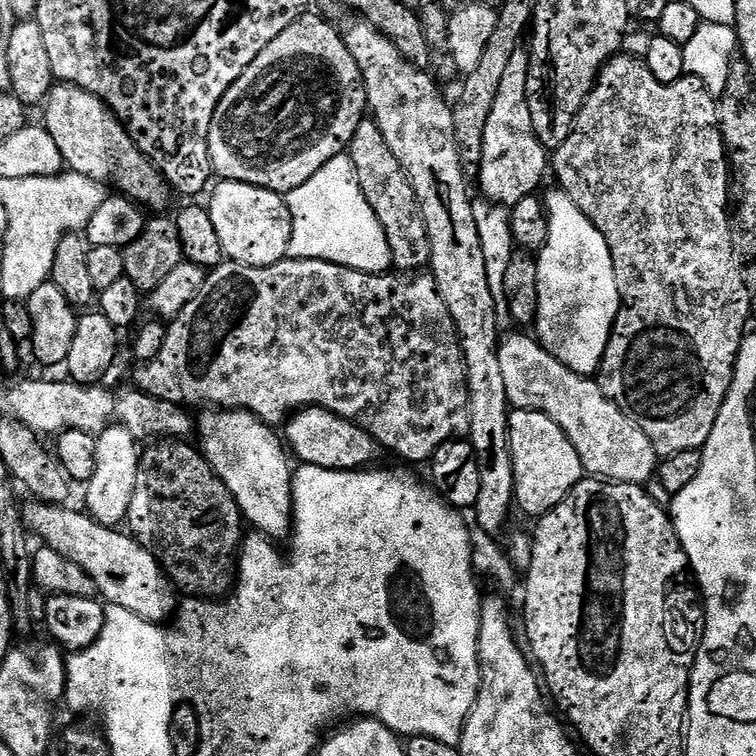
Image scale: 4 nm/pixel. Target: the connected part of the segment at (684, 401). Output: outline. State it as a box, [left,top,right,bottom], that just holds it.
[550,54,754,458]

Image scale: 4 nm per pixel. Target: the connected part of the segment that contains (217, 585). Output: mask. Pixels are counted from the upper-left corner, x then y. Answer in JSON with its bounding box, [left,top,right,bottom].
[126,438,242,598]

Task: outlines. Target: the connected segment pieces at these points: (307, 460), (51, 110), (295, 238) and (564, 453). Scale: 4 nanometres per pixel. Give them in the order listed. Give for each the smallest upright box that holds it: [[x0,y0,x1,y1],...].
[[282,407,378,472],[42,82,170,214],[286,154,392,274],[508,408,585,516]]

